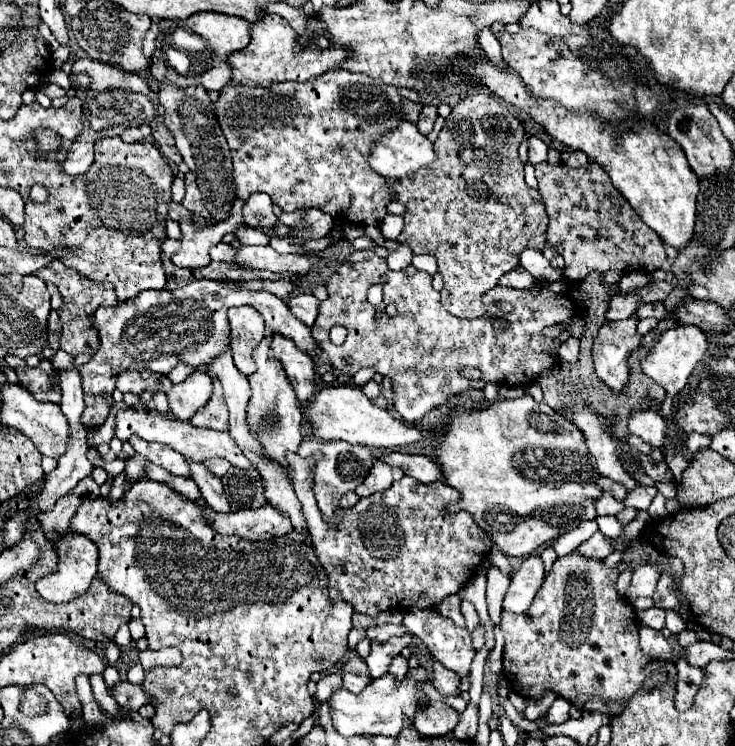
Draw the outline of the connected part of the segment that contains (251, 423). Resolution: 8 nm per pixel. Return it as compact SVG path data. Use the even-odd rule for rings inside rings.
M272 332L266 334L266 338L256 346L252 358L256 362L256 372L248 376L250 388L252 388L252 396L246 408L246 422L250 432L254 432L264 448L264 452L272 458L272 460L280 460L286 456L288 450L298 450L302 436L300 436L300 424L302 424L302 404L296 398L294 388L290 386L286 372L280 364L280 360L270 358L270 340L272 340ZM262 420L274 420L272 430L266 430L266 426L262 426Z

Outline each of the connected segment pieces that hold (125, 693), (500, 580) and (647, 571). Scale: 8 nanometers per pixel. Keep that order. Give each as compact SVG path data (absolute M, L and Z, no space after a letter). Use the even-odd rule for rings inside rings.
M120 682L114 688L112 696L116 698L116 702L120 702L122 708L132 710L132 712L136 712L140 706L150 702L150 696L142 690L142 686L136 686L136 684L130 684L130 682Z
M490 566L490 570L488 570L488 592L486 592L486 598L488 598L490 618L494 620L496 626L500 622L502 600L504 600L504 592L508 590L508 586L510 586L510 576L506 572L502 572L500 568Z
M640 564L638 568L634 568L632 584L626 592L626 598L634 600L638 596L652 596L656 590L658 578L660 578L658 564Z

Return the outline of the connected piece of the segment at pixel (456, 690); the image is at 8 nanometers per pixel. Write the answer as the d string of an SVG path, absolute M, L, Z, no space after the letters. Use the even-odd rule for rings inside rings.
M434 662L434 670L432 670L432 678L434 678L434 688L442 694L442 696L452 696L452 698L456 698L456 696L460 696L460 678L458 678L458 674L454 674L454 672L450 672L448 668L444 668L442 664L438 664L438 662Z

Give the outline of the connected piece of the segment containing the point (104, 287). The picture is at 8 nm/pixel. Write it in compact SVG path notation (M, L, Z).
M50 262L50 266L46 266L46 270L38 270L38 278L56 284L56 288L60 290L62 300L64 300L62 308L58 310L60 320L62 320L60 348L66 350L72 356L82 354L82 352L96 352L98 334L94 330L94 310L98 306L114 306L116 304L114 286L110 286L108 282L92 282L84 274L80 274L80 272L72 270L72 268L66 268L62 262Z

